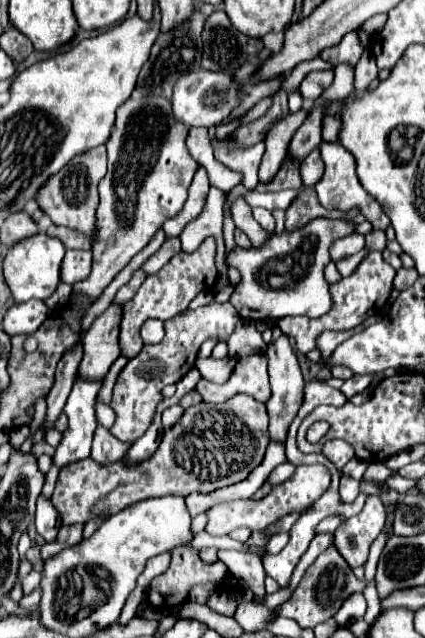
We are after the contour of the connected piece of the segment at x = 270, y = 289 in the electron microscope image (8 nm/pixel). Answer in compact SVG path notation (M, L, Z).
M315 219L297 231L283 231L279 235L271 235L271 239L267 239L267 243L261 249L237 247L227 257L227 263L241 271L241 283L231 295L231 305L237 309L237 313L245 321L277 321L287 315L305 315L309 319L317 319L319 315L325 315L325 311L331 309L329 283L323 277L323 269L331 261L329 247L335 239L351 235L353 229L355 227L351 223L341 219Z

